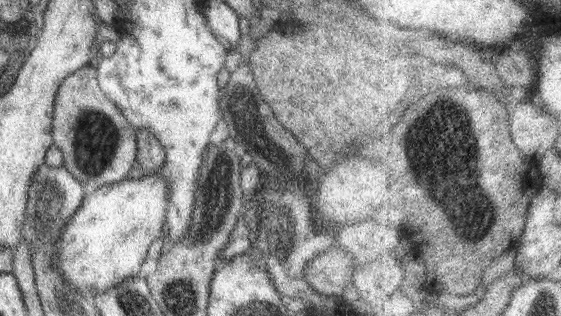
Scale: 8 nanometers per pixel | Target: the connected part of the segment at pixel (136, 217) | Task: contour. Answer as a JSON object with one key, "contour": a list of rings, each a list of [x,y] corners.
{"contour":[[[136,130],[137,162],[144,174],[139,179],[125,178],[121,182],[100,186],[93,193],[83,197],[83,203],[71,221],[63,228],[57,241],[57,253],[53,257],[53,268],[61,274],[61,278],[73,286],[81,294],[105,292],[125,278],[133,278],[139,274],[141,266],[147,256],[151,243],[159,238],[165,219],[167,219],[167,179],[163,178],[160,170],[166,163],[163,146],[149,130]]]}

